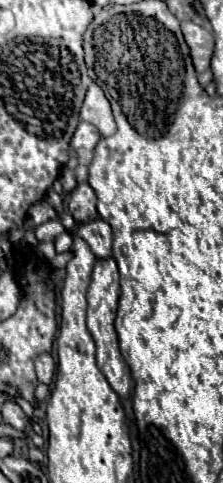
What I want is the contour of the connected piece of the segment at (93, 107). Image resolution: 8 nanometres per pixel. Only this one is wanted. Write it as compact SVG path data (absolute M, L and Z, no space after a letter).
M95 82L87 90L87 96L81 108L81 120L97 126L103 136L111 136L115 132L115 118L111 114L111 104L107 102L103 88Z

